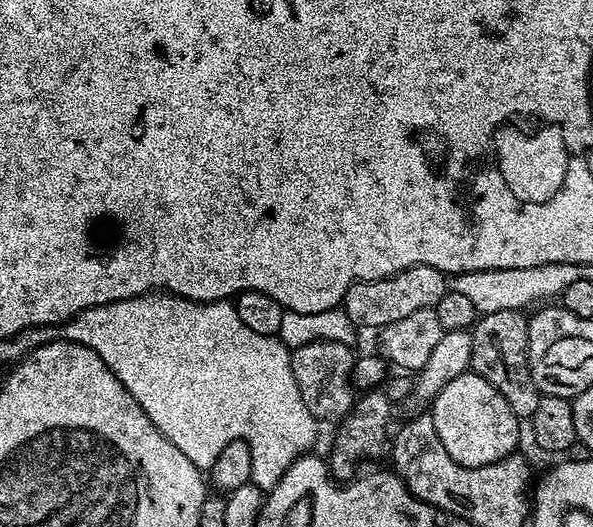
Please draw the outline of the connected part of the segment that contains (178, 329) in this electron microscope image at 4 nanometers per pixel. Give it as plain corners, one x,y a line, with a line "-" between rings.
159,290
145,296
117,300
104,306
92,306
78,312
61,325
60,332
57,327
26,329
24,338
22,338
26,340
19,339
17,341
17,343
19,342
17,355
19,357
29,356
33,349
44,346
51,340
57,340
59,336
63,340
76,342
80,346
86,346
94,350
96,354
100,354
104,366
108,366
108,370
112,370
112,374
116,374
116,378
125,386
128,394
132,394
132,398
136,398
136,402
140,402
144,414
148,414
152,426
156,426
156,430
160,430
160,434
164,434
164,438
168,438
168,442
172,442
172,446
176,446
176,450
180,450
180,454
184,454
184,458
188,458
188,462
192,462
198,468
209,470
216,462
216,458
220,458
220,450
224,450
224,446
228,446
228,442
243,440
252,450
250,483
260,489
269,490
276,486
276,482
280,482
280,478
284,478
288,466
292,466
292,462
296,462
301,456
307,455
313,449
310,447
318,440
320,424
310,413
308,406
304,406
304,398
300,398
300,386
296,386
296,378
292,374
291,349
287,348
277,336
265,336
248,330
248,326
244,326
244,321
240,319
240,314
236,314
230,300
186,300
183,296
171,296
169,292

